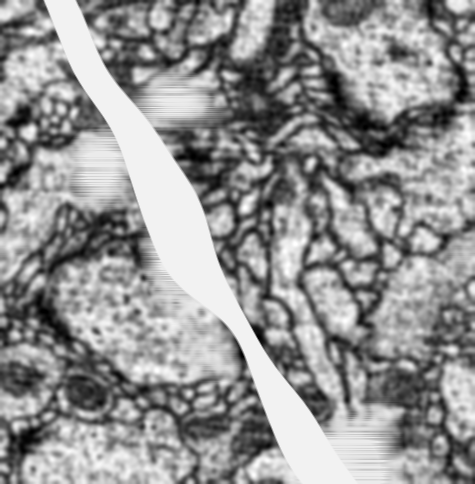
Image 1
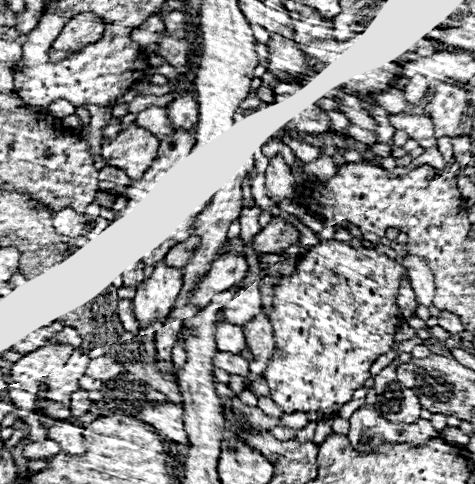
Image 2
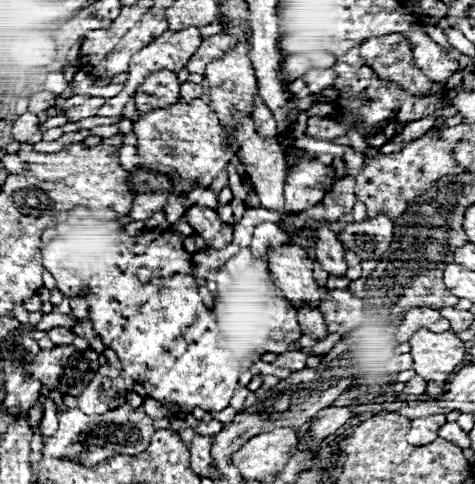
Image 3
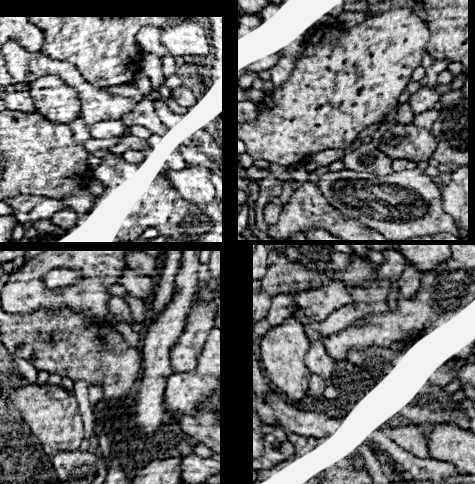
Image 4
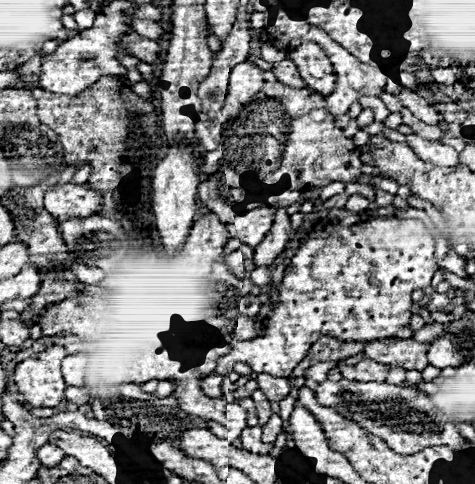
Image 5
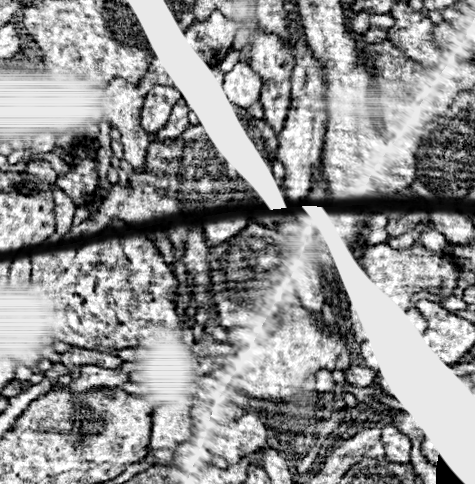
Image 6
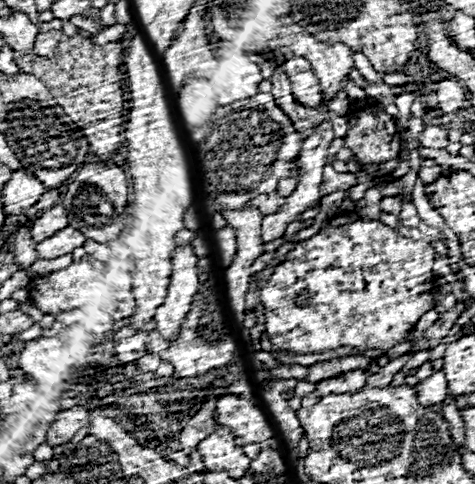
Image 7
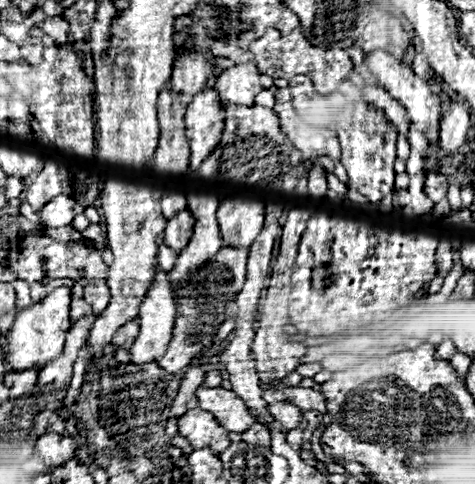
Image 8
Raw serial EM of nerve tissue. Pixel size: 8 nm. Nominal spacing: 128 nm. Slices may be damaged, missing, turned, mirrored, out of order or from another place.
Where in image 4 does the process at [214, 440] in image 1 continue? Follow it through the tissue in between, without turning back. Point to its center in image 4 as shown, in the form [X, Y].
[271, 215]

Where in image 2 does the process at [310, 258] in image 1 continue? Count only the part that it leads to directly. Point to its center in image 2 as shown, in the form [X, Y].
[180, 255]

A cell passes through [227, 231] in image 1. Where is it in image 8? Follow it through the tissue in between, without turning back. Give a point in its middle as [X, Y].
[240, 220]

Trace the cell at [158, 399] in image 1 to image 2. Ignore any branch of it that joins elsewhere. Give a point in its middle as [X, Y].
[325, 427]

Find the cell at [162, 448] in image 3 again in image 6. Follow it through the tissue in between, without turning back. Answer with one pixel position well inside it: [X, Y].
[64, 439]

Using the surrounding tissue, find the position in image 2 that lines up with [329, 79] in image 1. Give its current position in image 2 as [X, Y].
[152, 51]

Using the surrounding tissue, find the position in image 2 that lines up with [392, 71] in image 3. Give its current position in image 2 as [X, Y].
[74, 50]

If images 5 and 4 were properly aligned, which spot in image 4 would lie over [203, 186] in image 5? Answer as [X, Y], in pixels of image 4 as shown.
[174, 406]

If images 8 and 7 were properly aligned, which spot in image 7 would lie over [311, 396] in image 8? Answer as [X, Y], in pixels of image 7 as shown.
[297, 420]

